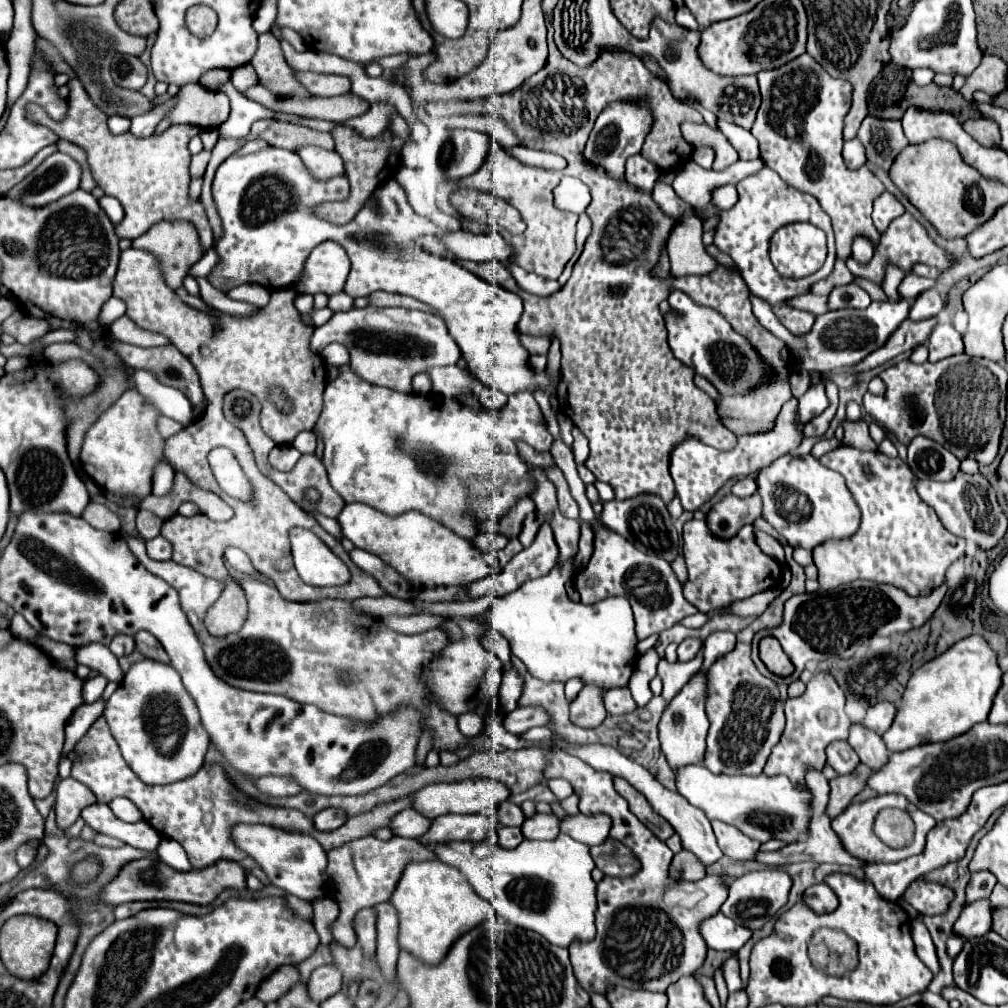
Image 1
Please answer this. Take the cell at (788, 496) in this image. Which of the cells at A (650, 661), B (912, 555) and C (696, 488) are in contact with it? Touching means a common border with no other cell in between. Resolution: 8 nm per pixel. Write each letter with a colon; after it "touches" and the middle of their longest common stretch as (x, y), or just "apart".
A: apart
B: touches (854, 501)
C: touches (775, 459)

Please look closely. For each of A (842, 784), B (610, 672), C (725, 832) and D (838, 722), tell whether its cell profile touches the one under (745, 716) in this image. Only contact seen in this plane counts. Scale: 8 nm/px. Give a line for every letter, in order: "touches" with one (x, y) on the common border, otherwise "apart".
A: apart
B: apart
C: apart
D: touches (780, 736)

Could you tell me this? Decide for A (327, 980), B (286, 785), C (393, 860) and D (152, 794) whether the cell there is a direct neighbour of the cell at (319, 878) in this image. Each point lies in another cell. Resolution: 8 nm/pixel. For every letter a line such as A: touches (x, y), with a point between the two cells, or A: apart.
A: apart
B: apart
C: touches (327, 870)
D: touches (274, 827)

